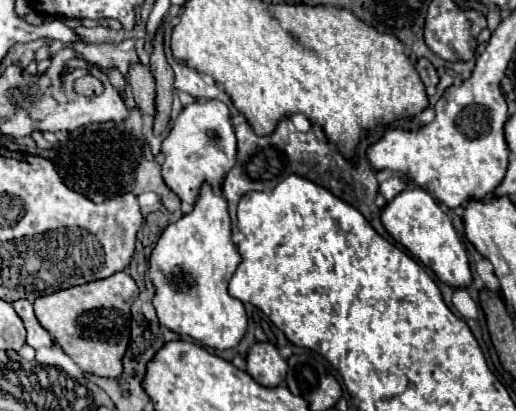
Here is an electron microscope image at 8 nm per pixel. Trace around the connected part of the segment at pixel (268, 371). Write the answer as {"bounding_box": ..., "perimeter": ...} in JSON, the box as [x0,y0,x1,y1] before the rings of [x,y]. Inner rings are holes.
{"bounding_box":[247,343,287,387],"perimeter":[[[255,343],[247,355],[247,373],[263,387],[279,387],[285,381],[287,361],[271,343]]]}

